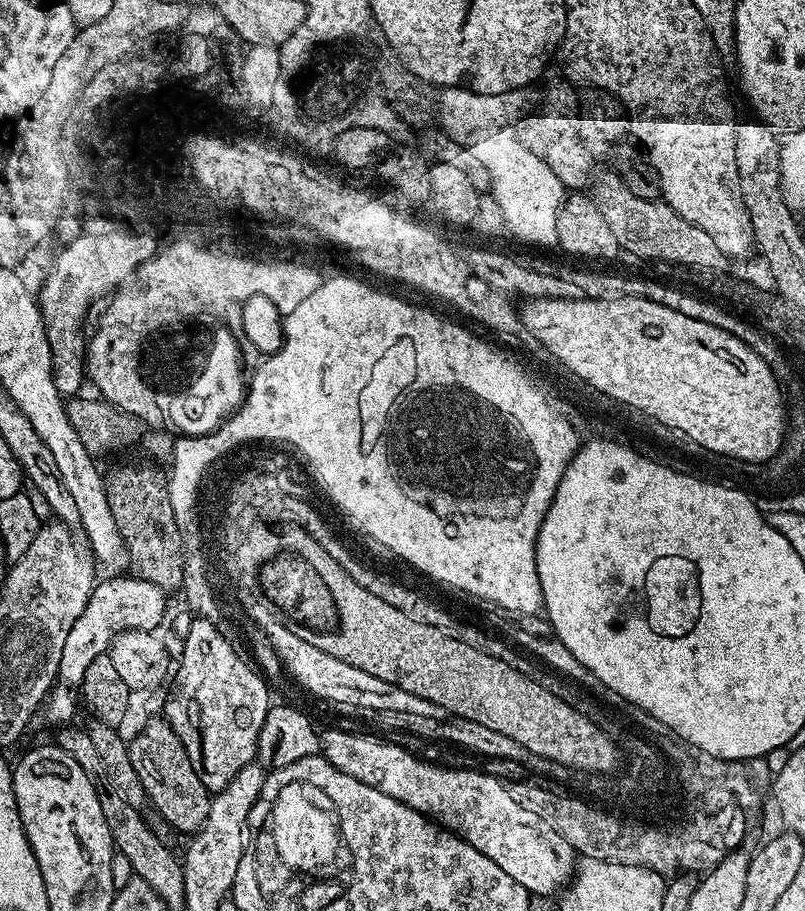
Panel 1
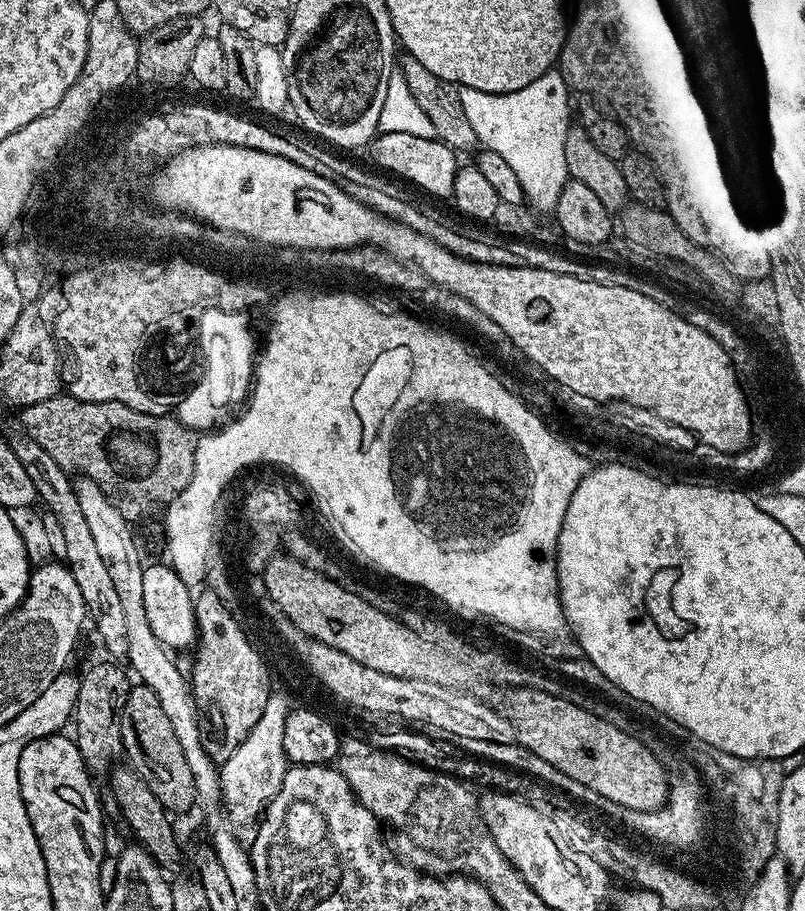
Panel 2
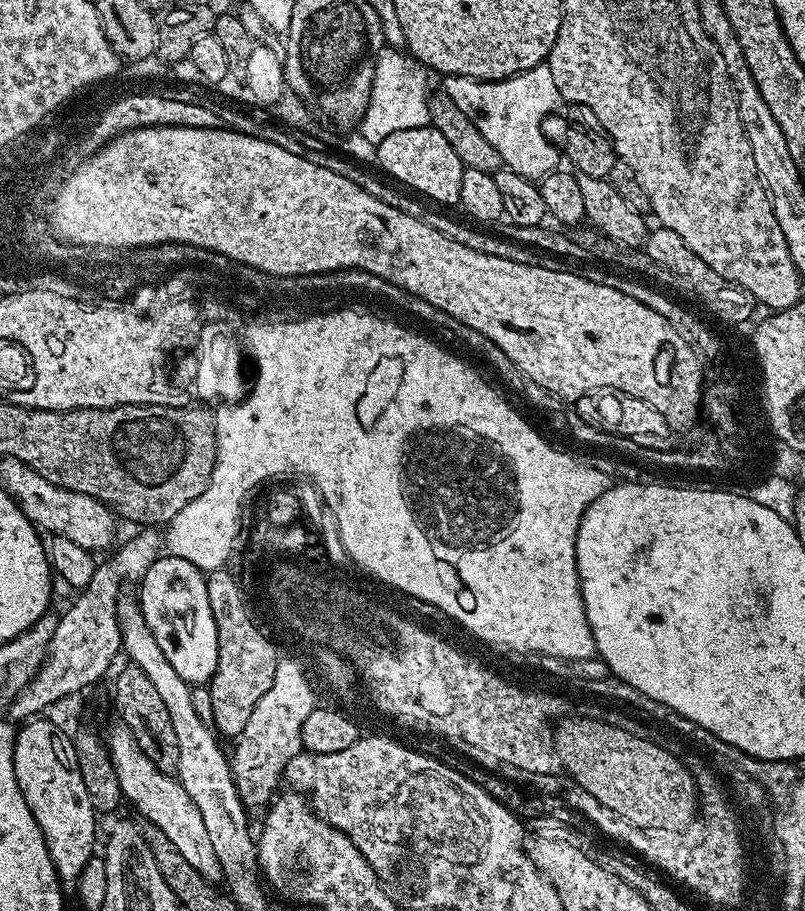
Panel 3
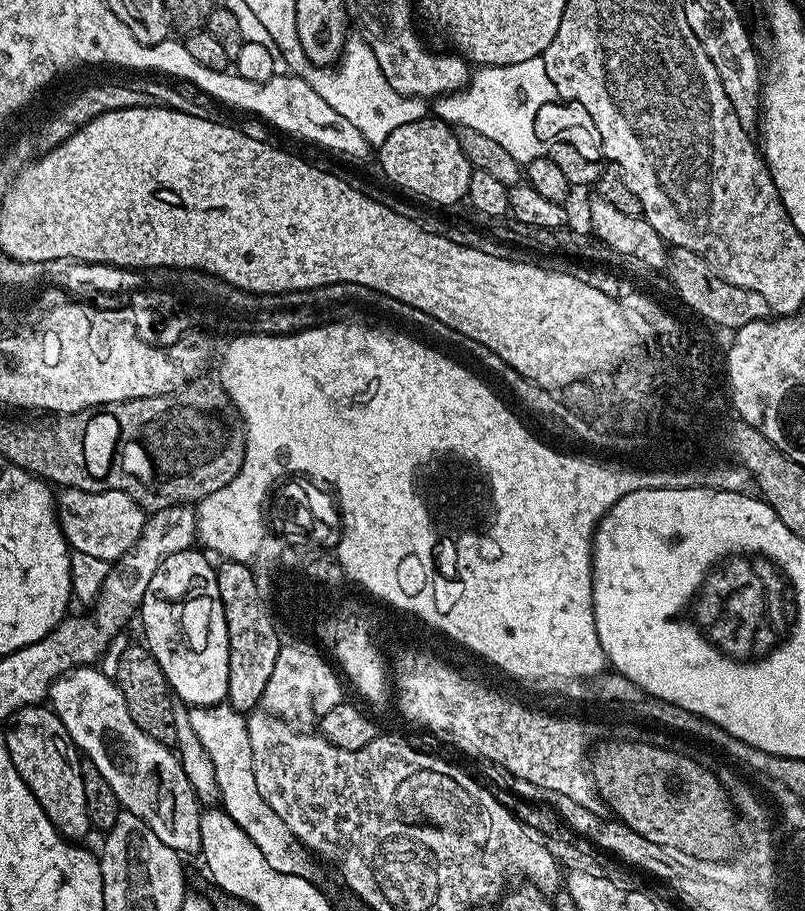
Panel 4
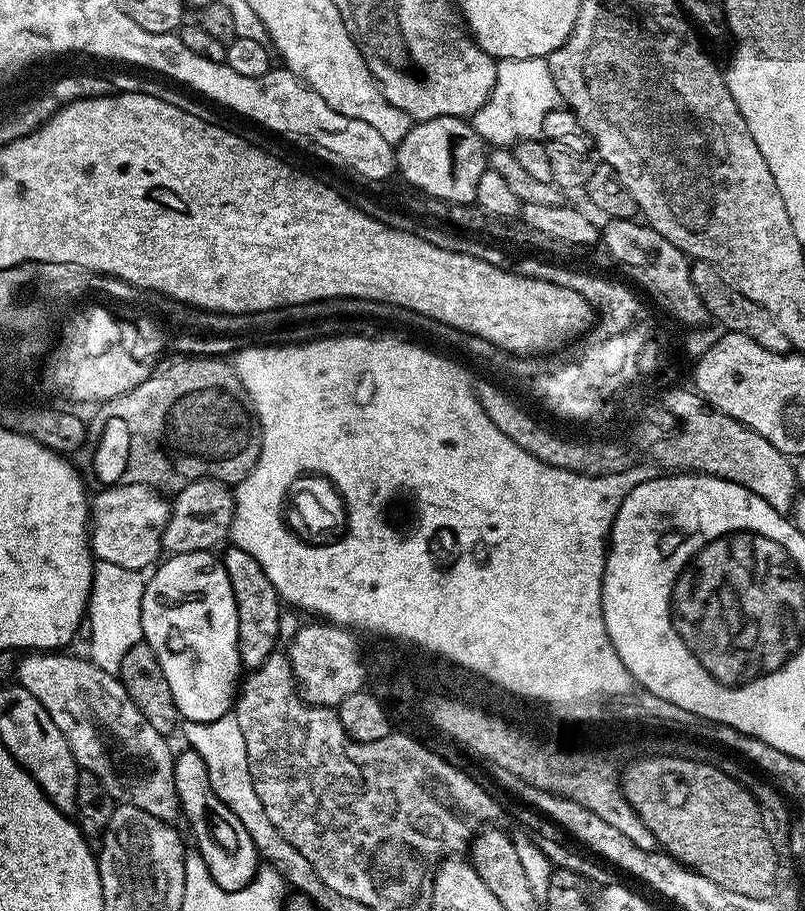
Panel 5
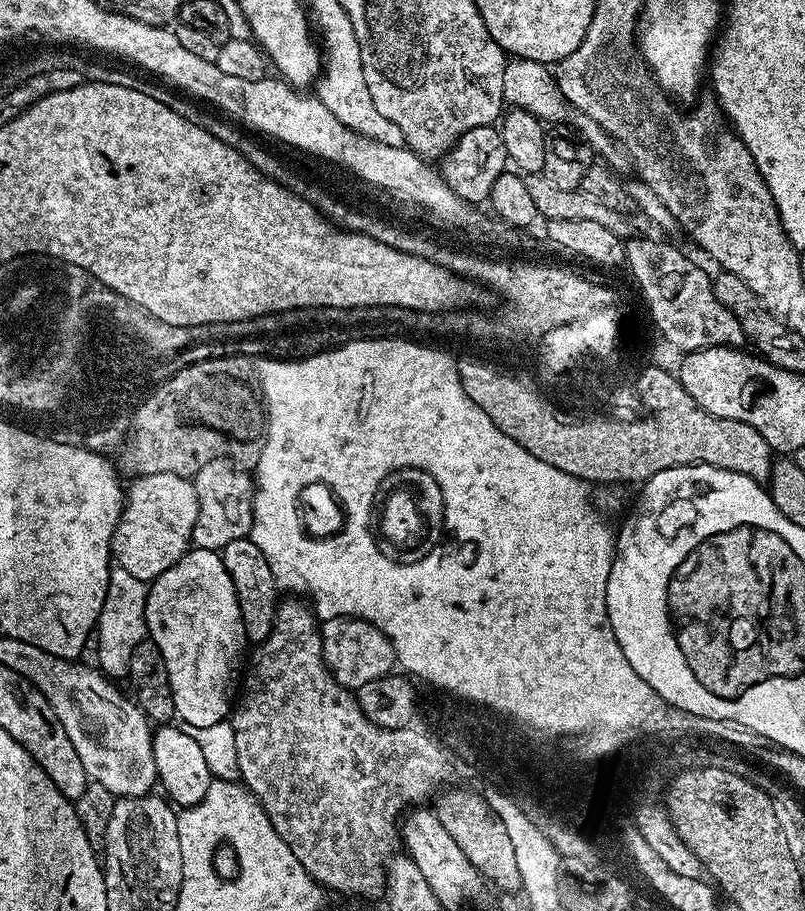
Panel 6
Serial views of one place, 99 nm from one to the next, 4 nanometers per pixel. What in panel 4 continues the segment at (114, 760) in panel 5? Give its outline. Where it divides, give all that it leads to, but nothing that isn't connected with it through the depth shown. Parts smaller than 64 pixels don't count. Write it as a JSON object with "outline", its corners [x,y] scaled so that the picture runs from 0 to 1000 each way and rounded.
{"outline":[[[111,731],[94,733],[89,738],[73,742],[60,754],[58,772],[70,787],[82,797],[82,806],[87,806],[89,816],[94,818],[101,831],[116,839],[127,854],[137,858],[137,867],[142,867],[142,876],[147,876],[150,888],[181,902],[206,929],[225,937],[247,936],[251,920],[251,902],[248,892],[251,879],[236,863],[236,854],[231,854],[231,845],[226,845],[222,829],[210,818],[196,814],[174,800],[171,793],[161,788],[161,779],[157,775],[157,766],[152,766],[152,757],[140,743],[125,738],[123,732]]]}

